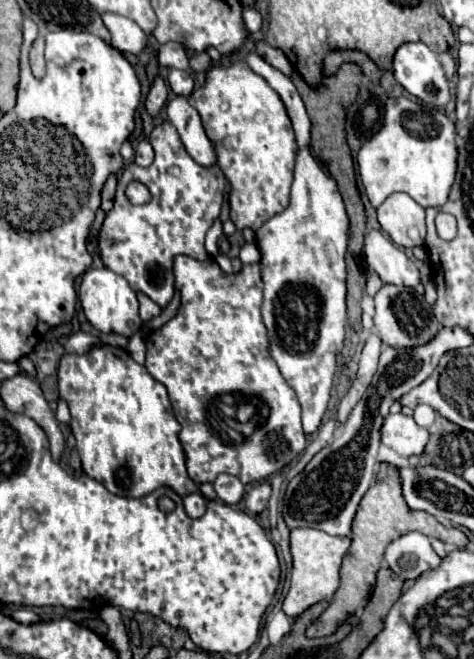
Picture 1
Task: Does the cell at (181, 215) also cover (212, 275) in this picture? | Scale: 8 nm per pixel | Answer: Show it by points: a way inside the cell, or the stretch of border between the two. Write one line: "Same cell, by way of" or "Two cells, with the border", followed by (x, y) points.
Two cells, with the border (176, 289), (174, 261), (177, 256), (185, 255), (188, 257), (193, 257), (198, 261), (205, 261), (208, 260), (210, 257)

